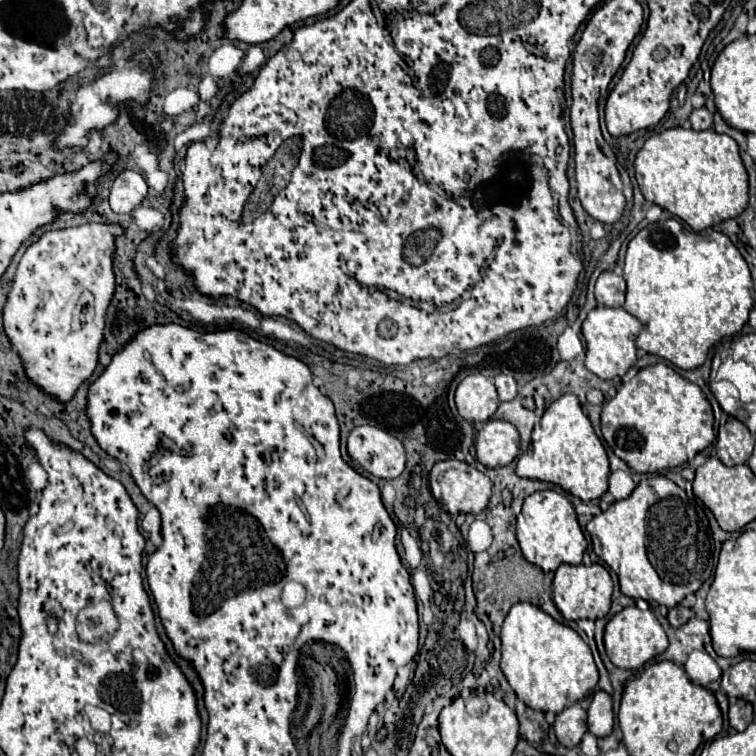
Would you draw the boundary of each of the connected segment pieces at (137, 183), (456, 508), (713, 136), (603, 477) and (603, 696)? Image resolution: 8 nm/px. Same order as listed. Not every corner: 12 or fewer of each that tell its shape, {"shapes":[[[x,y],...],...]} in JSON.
{"shapes":[[[121,171],[111,187],[115,213],[131,213],[147,195],[137,171]],[[465,461],[431,469],[431,493],[451,515],[483,511],[491,479]],[[713,129],[645,141],[649,203],[705,231],[747,207],[739,147]],[[575,395],[547,407],[517,475],[583,501],[609,459]],[[605,691],[593,695],[589,731],[607,737],[613,729],[613,703]]]}

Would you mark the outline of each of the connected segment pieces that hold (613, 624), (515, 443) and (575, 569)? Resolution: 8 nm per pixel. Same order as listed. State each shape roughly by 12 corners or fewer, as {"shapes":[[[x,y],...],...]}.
{"shapes":[[[625,607],[605,627],[615,667],[641,669],[667,649],[651,611]],[[489,419],[475,449],[485,467],[519,455],[519,433],[509,421]],[[559,565],[553,603],[567,621],[603,619],[603,565]]]}

